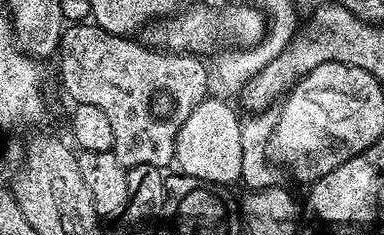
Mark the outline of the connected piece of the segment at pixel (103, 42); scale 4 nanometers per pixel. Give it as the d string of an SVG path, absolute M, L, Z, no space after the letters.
M94 22L68 23L59 39L57 61L64 90L72 96L75 104L97 106L109 117L109 123L113 125L115 157L127 169L142 164L166 169L167 163L171 164L175 159L175 139L182 123L193 112L193 108L209 96L207 68L199 61L202 59L198 55L151 48L138 44L135 38L109 34Z

